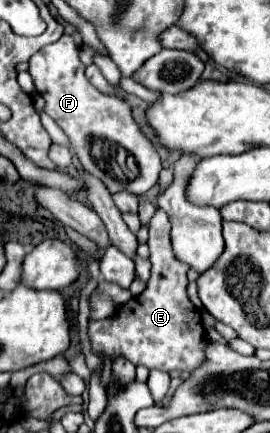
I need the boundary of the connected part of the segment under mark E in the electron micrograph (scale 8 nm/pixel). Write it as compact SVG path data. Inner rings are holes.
M158 207L150 219L150 261L152 273L146 289L136 297L136 303L124 303L112 317L88 323L88 339L94 355L106 355L110 361L124 357L136 367L158 369L164 373L186 371L192 373L200 367L206 347L206 331L202 317L186 295L186 273L188 265L180 263L172 255L170 245L170 221L168 215Z

